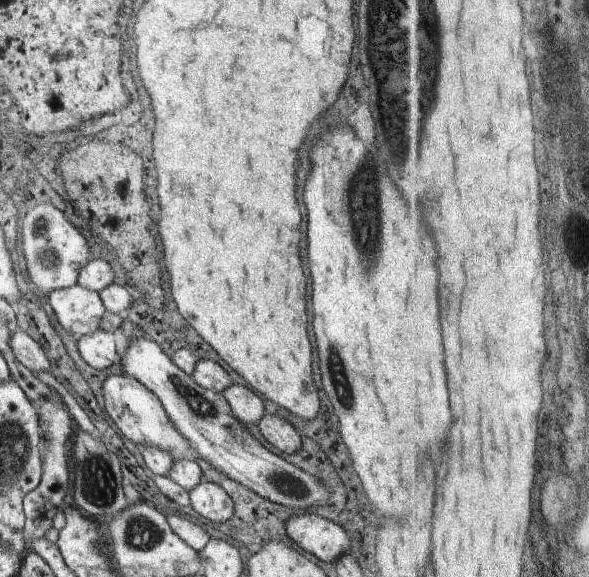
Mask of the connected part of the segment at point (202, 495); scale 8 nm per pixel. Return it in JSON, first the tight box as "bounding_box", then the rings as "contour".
{"bounding_box":[189,480,234,522],"contour":[[[203,480],[196,488],[189,491],[189,497],[192,508],[200,516],[204,516],[212,522],[226,522],[234,514],[232,498],[228,496],[222,486],[215,482]]]}

